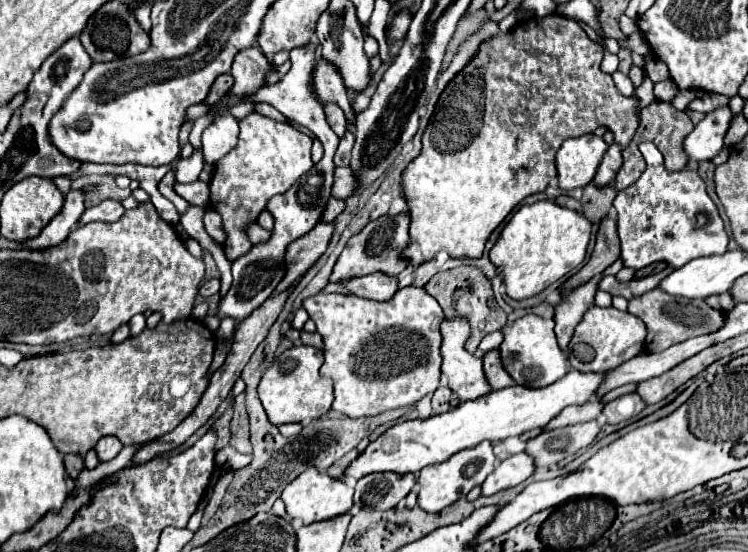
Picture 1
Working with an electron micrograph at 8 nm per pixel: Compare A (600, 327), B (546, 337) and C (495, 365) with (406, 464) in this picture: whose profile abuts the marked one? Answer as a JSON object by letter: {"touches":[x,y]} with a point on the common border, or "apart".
{"A":{"touches":[586,372]},"B":{"touches":[543,386]},"C":{"touches":[503,388]}}

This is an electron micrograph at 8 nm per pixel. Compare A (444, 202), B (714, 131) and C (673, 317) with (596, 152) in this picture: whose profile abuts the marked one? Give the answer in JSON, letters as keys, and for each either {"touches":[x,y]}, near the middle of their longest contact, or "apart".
{"A":{"touches":[559,147]},"B":"apart","C":"apart"}

